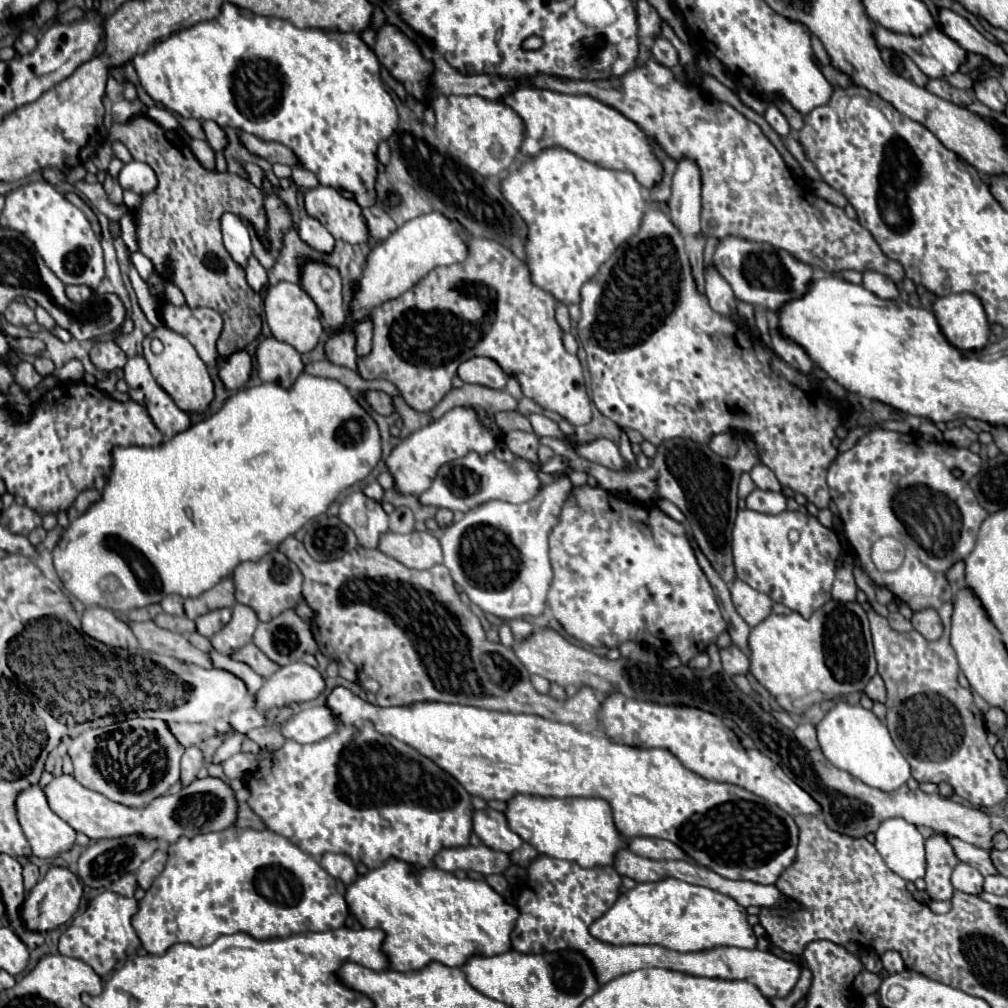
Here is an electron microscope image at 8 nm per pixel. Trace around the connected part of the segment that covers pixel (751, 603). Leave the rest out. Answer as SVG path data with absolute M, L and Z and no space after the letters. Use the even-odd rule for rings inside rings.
M734 580L732 586L730 586L730 592L732 592L732 602L734 602L738 614L750 626L760 624L760 620L764 620L764 616L772 614L772 600L770 600L770 596L750 588L746 582Z

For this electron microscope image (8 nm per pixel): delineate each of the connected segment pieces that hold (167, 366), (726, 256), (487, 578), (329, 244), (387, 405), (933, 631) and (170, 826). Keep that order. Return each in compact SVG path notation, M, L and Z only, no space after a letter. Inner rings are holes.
M160 326L156 328L146 340L144 340L144 358L152 370L152 376L156 378L156 382L172 396L172 400L176 402L176 406L184 412L202 412L206 410L206 406L212 402L214 398L214 382L208 374L206 364L200 360L198 352L194 350L194 346L180 336L178 332L172 332L168 326ZM158 338L164 344L164 352L162 354L154 354L150 350L150 340Z
M726 236L718 240L712 264L720 272L720 276L730 284L736 300L748 302L752 306L762 306L772 312L776 312L784 302L800 298L806 292L806 286L814 274L812 266L798 262L780 248L740 240L736 236Z
M560 478L522 504L490 500L472 508L462 520L446 528L440 538L444 566L468 598L486 614L494 614L504 620L542 614L552 582L548 534L558 520L562 502L570 488L572 482L568 478ZM522 586L528 586L528 594Z
M312 216L302 218L302 222L298 224L298 236L318 252L330 254L334 250L334 236Z
M366 390L366 392L364 392L364 400L372 406L374 412L378 412L378 414L382 414L382 416L388 416L388 414L394 410L392 398L390 398L388 394L384 394L384 392Z
M936 610L914 612L912 624L914 624L914 630L918 630L926 640L938 640L944 632L944 628L940 624L940 616Z
M66 774L54 778L44 788L44 792L48 796L48 804L52 812L56 812L62 820L66 820L76 832L82 832L92 840L140 836L140 838L154 838L158 842L174 844L180 836L192 838L204 832L220 832L224 828L232 828L238 814L238 800L234 790L230 788L230 784L214 776L196 778L192 784L184 786L178 794L158 796L144 808L130 808L112 802L106 796L84 788L74 780L74 776L66 776Z

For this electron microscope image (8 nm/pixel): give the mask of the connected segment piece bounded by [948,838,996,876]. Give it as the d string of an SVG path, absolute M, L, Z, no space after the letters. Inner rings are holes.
M948 838L948 842L954 846L954 852L956 852L956 856L958 856L960 862L966 862L966 864L974 866L976 870L982 872L982 876L996 874L996 868L990 862L988 850L976 848L974 844L964 844L962 840L956 840L956 838Z

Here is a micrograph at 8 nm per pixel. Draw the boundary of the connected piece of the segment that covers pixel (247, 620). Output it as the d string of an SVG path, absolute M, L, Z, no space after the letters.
M236 604L234 612L232 612L232 620L218 634L214 634L210 638L210 642L216 652L232 656L242 646L252 642L252 634L256 630L256 626L258 626L258 618L256 618L254 610L248 606Z

